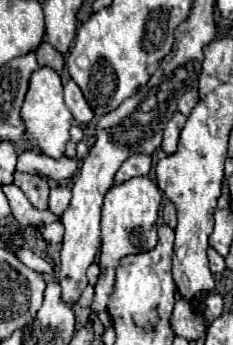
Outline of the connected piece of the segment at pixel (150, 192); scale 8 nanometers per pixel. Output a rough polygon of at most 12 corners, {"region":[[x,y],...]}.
{"region":[[149,177],[113,185],[103,203],[93,313],[117,261],[157,245],[161,191]]}

